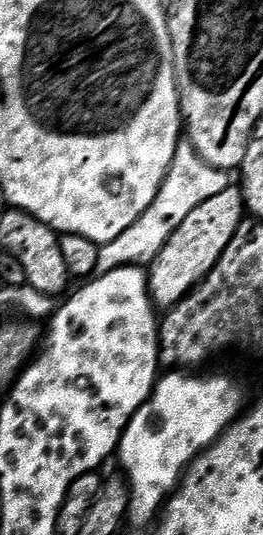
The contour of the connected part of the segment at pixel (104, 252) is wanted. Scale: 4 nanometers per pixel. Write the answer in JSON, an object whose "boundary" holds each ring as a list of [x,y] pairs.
{"boundary":[[[180,141],[177,153],[173,153],[173,165],[169,165],[169,173],[153,205],[149,205],[149,209],[145,209],[145,213],[141,213],[141,217],[137,217],[137,221],[133,221],[133,225],[129,225],[129,229],[121,233],[121,237],[100,246],[95,275],[113,273],[113,269],[118,267],[150,265],[157,253],[161,253],[165,241],[169,241],[169,237],[177,233],[177,225],[181,225],[181,221],[185,221],[185,217],[189,217],[189,213],[193,213],[197,205],[209,201],[209,197],[217,197],[217,193],[225,193],[225,189],[232,186],[231,178],[228,172],[203,160],[192,143]]]}

